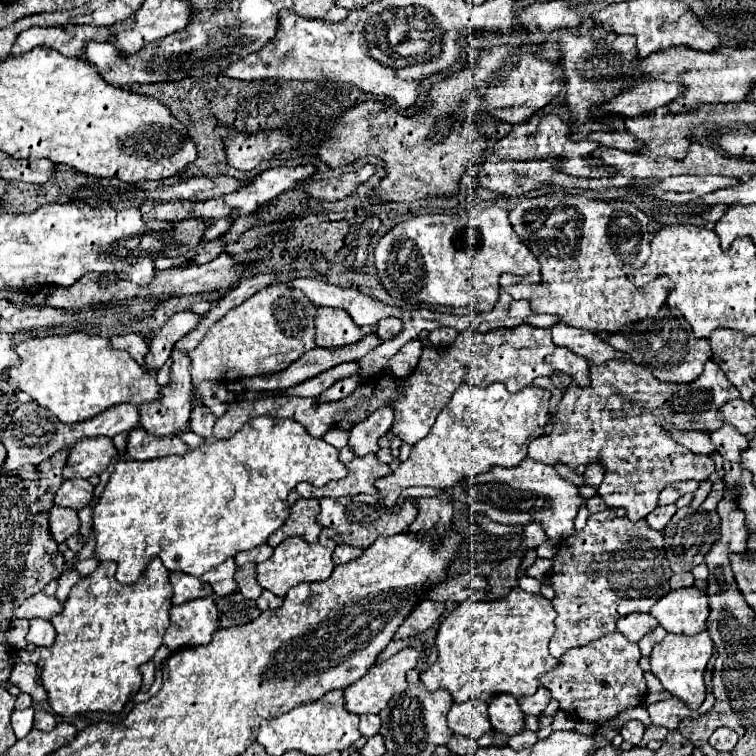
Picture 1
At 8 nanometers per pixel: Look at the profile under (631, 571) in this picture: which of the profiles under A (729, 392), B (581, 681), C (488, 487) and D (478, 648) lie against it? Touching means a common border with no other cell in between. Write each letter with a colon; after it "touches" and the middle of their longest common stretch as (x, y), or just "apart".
A: touches (634, 521)
B: touches (586, 643)
C: touches (567, 536)
D: touches (553, 632)

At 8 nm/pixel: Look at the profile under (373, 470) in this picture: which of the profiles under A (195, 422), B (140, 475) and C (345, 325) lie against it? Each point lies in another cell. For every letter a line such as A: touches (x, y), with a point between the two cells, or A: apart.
A: apart
B: touches (327, 482)
C: apart

